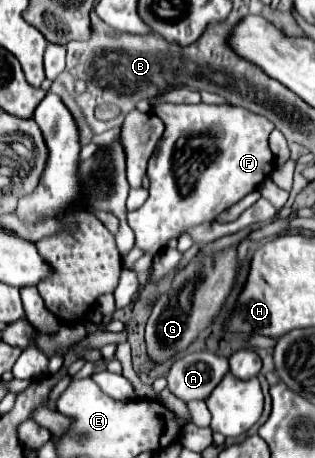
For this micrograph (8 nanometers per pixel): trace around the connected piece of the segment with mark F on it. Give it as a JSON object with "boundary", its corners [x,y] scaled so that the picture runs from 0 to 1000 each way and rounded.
{"boundary":[[[505,223],[505,227],[486,227],[486,249],[498,249],[517,262],[524,288],[517,288],[517,301],[505,306],[505,314],[498,314],[498,323],[492,323],[492,332],[486,332],[486,341],[473,349],[473,367],[467,367],[467,384],[473,384],[473,397],[479,397],[473,402],[473,432],[460,437],[460,445],[441,459],[403,467],[403,485],[416,493],[416,502],[429,507],[429,537],[448,541],[467,559],[492,559],[498,550],[511,550],[543,520],[568,520],[587,502],[600,502],[613,493],[632,493],[644,485],[676,485],[702,463],[714,463],[727,450],[740,450],[771,428],[784,428],[790,419],[803,419],[860,380],[860,371],[873,362],[867,332],[860,332],[854,306],[848,306],[854,293],[860,293],[860,284],[873,279],[867,266],[854,266],[848,258],[835,258],[822,249],[803,249],[803,245],[790,245],[778,236],[752,236],[752,231],[727,231],[727,227],[714,227],[714,231],[676,231],[676,227],[644,227],[644,223],[638,227],[537,227],[537,223]]]}

